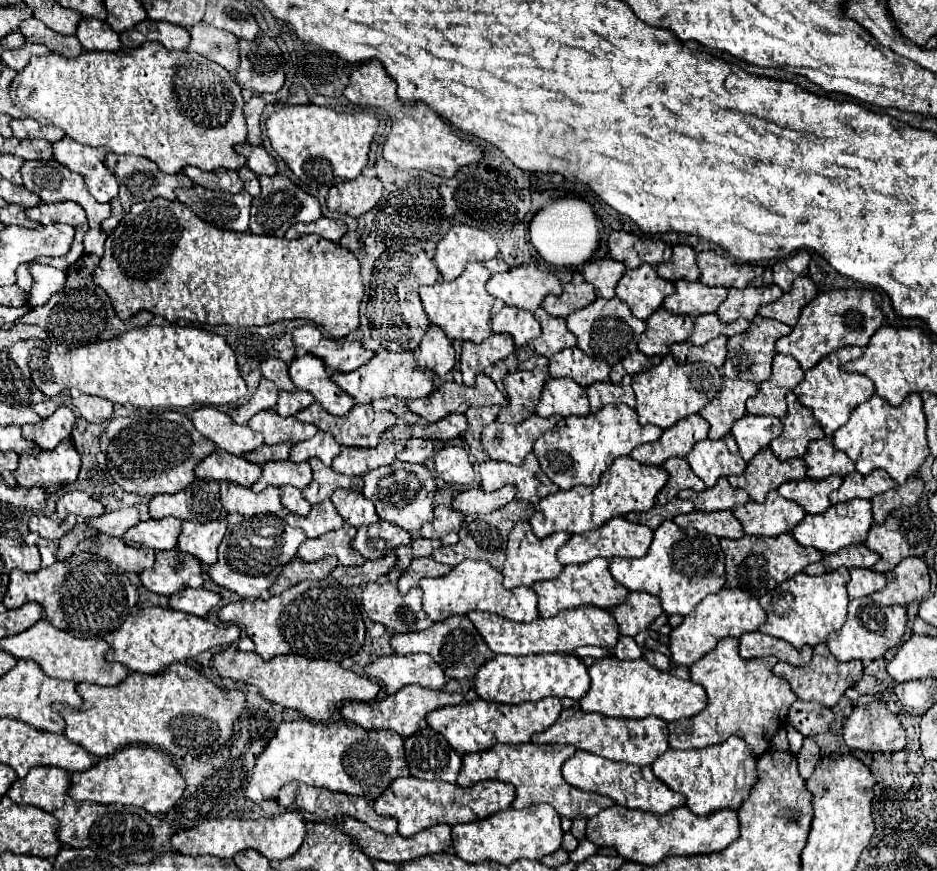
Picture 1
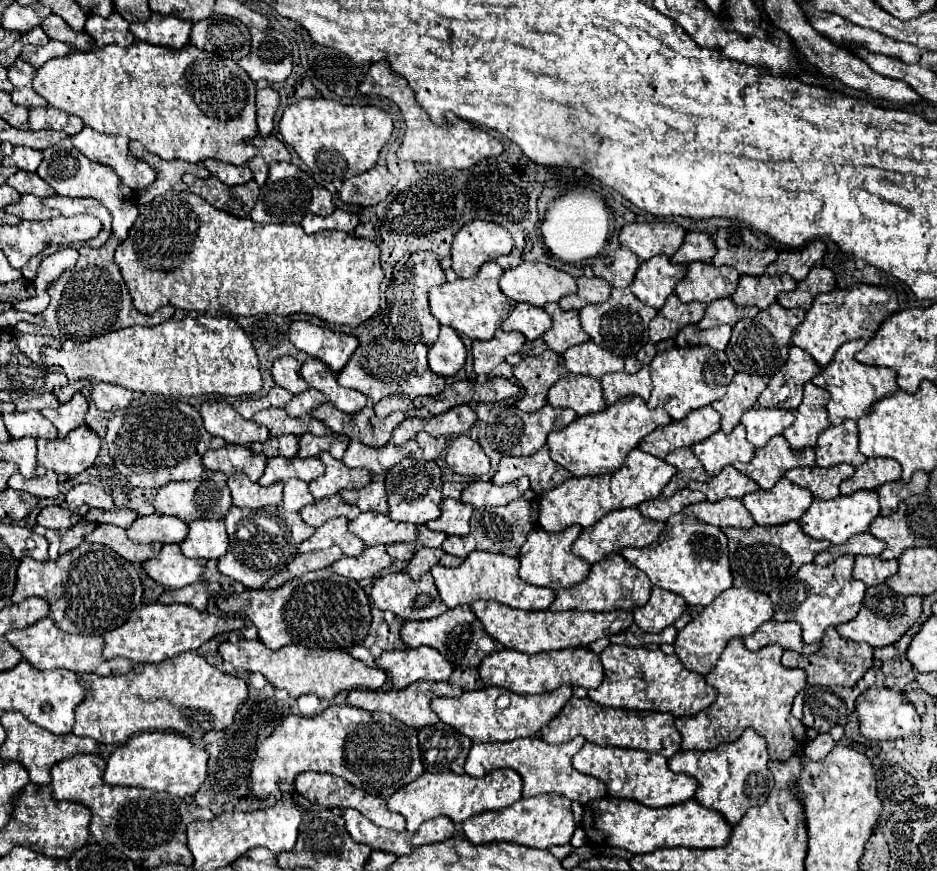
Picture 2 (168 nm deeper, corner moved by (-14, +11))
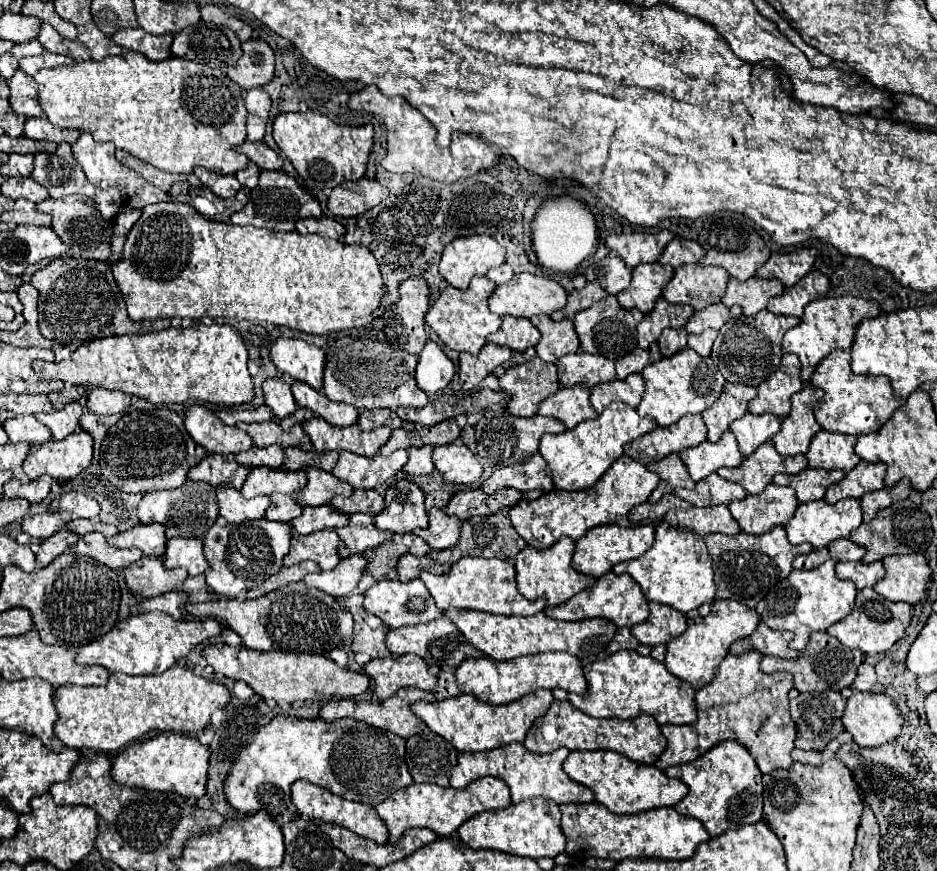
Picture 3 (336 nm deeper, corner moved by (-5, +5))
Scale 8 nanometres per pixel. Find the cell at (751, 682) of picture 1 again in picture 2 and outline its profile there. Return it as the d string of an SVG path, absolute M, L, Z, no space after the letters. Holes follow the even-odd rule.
M742 638L728 642L718 664L706 676L706 682L718 690L714 704L696 716L674 720L682 736L682 750L712 750L740 738L746 728L752 728L766 738L770 760L788 760L788 756L800 752L808 738L806 726L790 710L794 696L806 688L806 672L784 668L780 664L782 652L784 648L778 644L750 652Z

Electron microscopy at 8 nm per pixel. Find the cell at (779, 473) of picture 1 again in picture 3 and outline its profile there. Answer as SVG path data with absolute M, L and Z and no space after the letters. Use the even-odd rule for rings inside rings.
M765 442L751 456L747 456L739 468L721 468L717 474L725 480L741 484L747 494L759 494L775 474L799 474L805 468L807 458L803 454L781 456L771 442Z

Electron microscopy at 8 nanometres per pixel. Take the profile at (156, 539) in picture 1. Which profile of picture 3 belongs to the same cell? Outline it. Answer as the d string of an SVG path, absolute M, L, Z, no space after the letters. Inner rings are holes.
M137 524L125 532L119 532L117 536L111 536L109 546L115 548L139 548L145 556L161 558L167 550L167 536L165 528L161 524Z

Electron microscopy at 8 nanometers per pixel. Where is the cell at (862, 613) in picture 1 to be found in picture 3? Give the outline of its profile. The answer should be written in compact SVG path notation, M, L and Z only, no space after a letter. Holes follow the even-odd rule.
M863 588L857 592L857 602L851 610L851 614L837 624L827 628L827 634L835 636L843 646L857 648L863 654L879 654L887 652L905 632L905 628L911 622L911 606L907 602L891 602L877 594L873 588Z

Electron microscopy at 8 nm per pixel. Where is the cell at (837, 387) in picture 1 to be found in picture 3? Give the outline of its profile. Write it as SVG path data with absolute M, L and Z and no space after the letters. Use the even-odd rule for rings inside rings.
M835 350L835 354L829 354L813 372L809 384L823 390L823 398L815 408L815 418L821 428L829 432L843 432L855 436L877 432L891 418L891 414L905 403L905 400L895 400L887 378L853 374L853 370L849 368L847 350Z

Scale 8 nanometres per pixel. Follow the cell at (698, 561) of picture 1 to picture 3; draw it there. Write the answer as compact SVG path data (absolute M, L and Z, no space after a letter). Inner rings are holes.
M667 522L657 524L657 534L653 546L639 558L625 560L613 566L615 574L627 572L641 586L647 600L667 604L683 614L697 610L701 604L711 604L715 600L715 580L709 550L703 538L687 528L675 528Z

